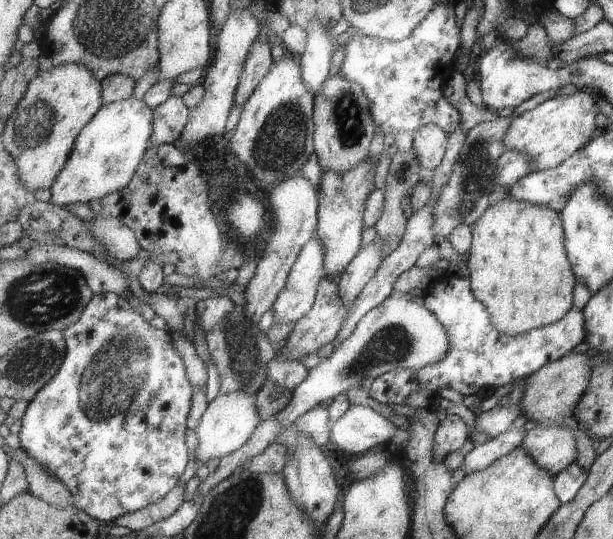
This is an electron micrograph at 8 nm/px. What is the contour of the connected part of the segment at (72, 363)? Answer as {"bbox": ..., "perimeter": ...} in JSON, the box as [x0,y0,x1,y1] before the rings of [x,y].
{"bbox":[18,292,194,523],"perimeter":[[[113,292],[94,294],[81,319],[63,331],[67,346],[65,363],[54,379],[35,395],[33,401],[29,402],[25,415],[20,421],[21,430],[18,436],[21,449],[42,464],[51,475],[58,477],[71,490],[73,502],[77,504],[78,509],[91,514],[96,520],[114,523],[125,514],[162,500],[172,489],[175,489],[191,461],[187,447],[187,419],[189,419],[194,385],[190,380],[186,361],[181,359],[170,332],[168,328],[156,329],[151,323],[147,323],[142,314],[133,311],[131,303],[125,296]]]}

